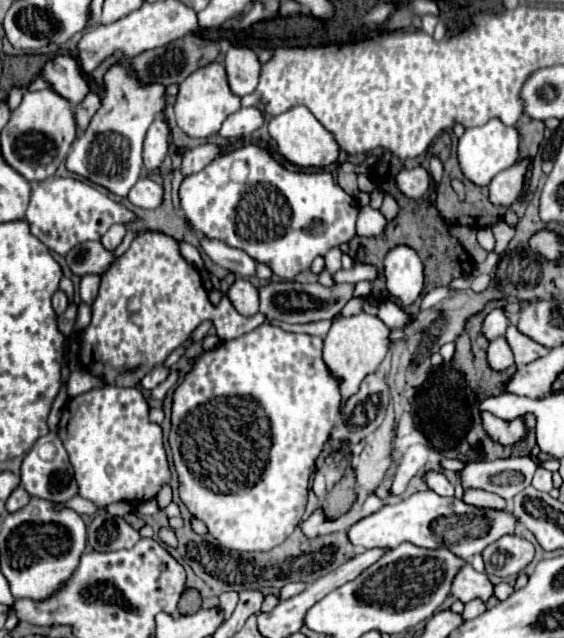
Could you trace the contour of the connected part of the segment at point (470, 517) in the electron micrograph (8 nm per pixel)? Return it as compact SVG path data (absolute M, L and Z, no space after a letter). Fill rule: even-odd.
M434 491L414 493L408 499L394 501L384 505L380 511L360 519L348 529L348 539L356 549L372 547L396 547L400 543L414 543L426 549L448 547L452 553L470 559L476 553L482 553L492 541L500 539L506 533L514 533L516 519L510 511L478 509L456 497L440 497Z

